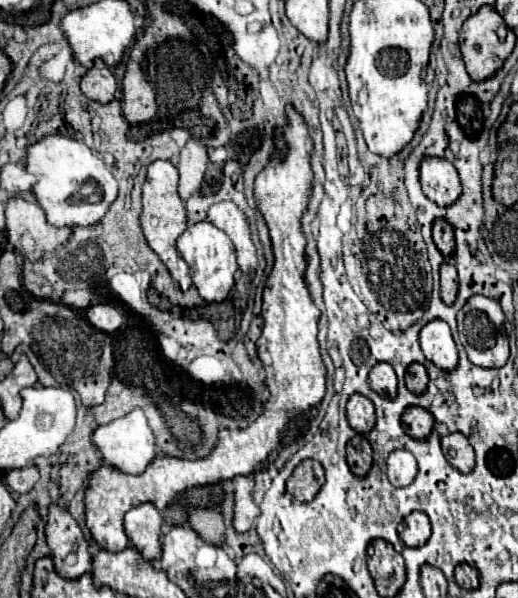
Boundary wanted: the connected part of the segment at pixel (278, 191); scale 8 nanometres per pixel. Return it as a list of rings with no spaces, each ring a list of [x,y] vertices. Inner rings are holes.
[[[293,105],[285,107],[287,123],[281,133],[281,145],[275,145],[269,157],[267,167],[255,179],[255,201],[259,211],[265,215],[269,235],[273,241],[275,265],[263,289],[263,333],[257,345],[265,345],[271,353],[273,363],[265,369],[267,387],[271,391],[269,403],[265,405],[263,415],[245,429],[219,431],[219,443],[207,459],[187,461],[175,457],[155,457],[155,461],[141,475],[119,473],[115,467],[99,467],[85,493],[85,511],[87,527],[93,539],[107,551],[123,551],[129,545],[129,537],[123,529],[123,517],[129,509],[153,501],[159,509],[165,509],[171,499],[195,485],[211,485],[217,481],[227,481],[237,475],[249,475],[267,455],[279,447],[283,431],[289,427],[289,421],[307,413],[325,397],[327,369],[323,365],[317,341],[317,323],[321,317],[319,307],[313,303],[313,297],[307,289],[305,271],[307,271],[307,239],[303,233],[301,217],[307,211],[311,189],[313,189],[313,171],[311,171],[311,153],[313,141],[307,129],[305,119]]]

